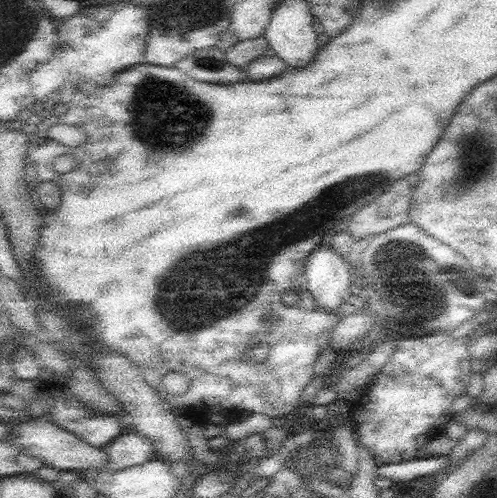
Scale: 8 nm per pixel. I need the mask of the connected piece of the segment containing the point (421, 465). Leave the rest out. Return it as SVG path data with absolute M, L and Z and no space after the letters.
M449 454L415 458L415 460L399 462L399 464L379 464L375 468L375 476L387 478L391 482L415 482L417 478L429 478L441 472L447 464L449 464Z

